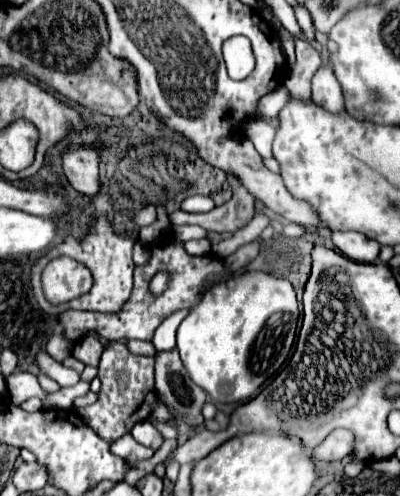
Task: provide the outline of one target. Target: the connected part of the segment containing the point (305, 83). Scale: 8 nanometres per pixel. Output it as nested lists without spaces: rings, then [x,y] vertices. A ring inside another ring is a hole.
[[[294,39],[296,45],[296,63],[290,67],[290,73],[284,81],[284,85],[290,89],[290,93],[300,101],[310,101],[310,81],[312,75],[322,65],[320,53],[304,39]]]

